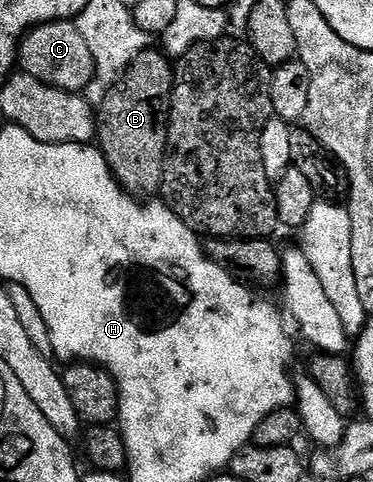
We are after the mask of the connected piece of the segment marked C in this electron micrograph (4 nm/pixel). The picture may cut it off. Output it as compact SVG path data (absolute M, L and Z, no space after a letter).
M73 21L45 22L27 30L18 45L18 61L21 73L36 76L44 84L57 90L82 92L94 78L94 60L88 44Z

